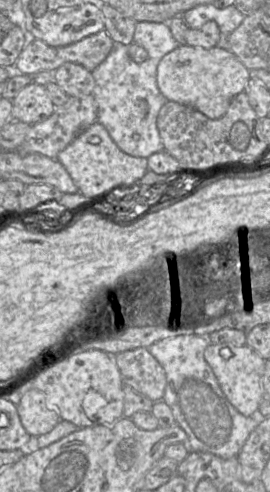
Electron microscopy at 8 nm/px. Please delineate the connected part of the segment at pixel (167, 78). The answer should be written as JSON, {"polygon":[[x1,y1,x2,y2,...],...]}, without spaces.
{"polygon":[[179,45,157,67,157,85,168,101,192,107,211,120,225,115,231,100,247,88,250,70,230,51]]}

